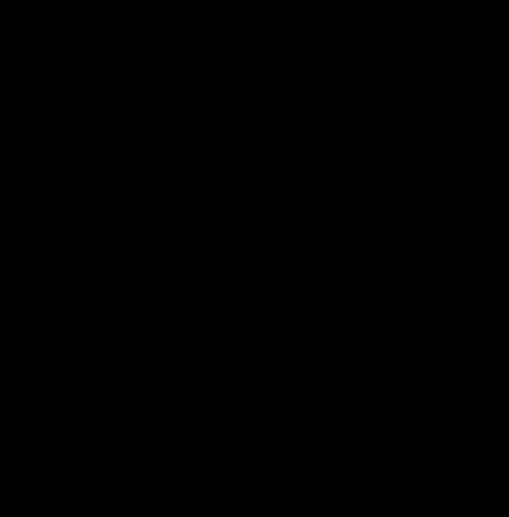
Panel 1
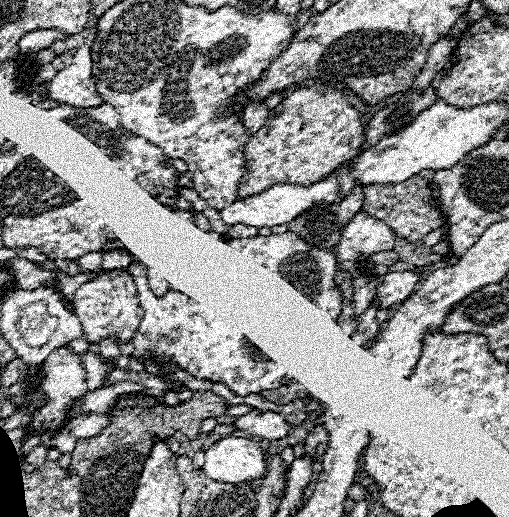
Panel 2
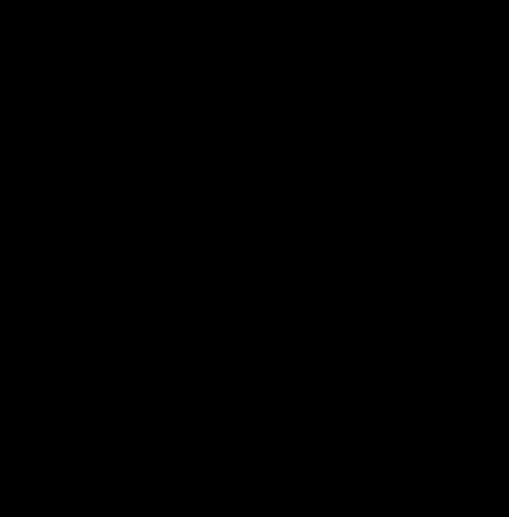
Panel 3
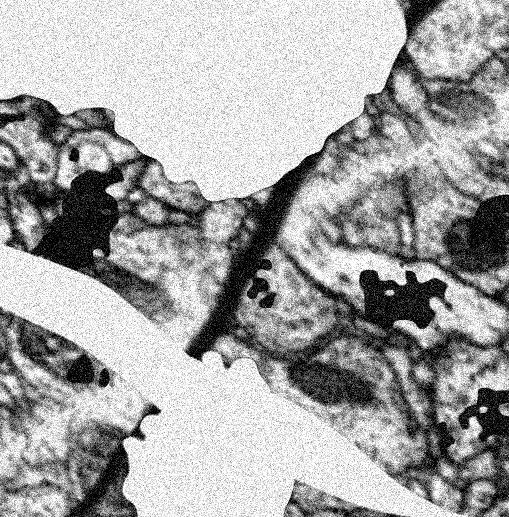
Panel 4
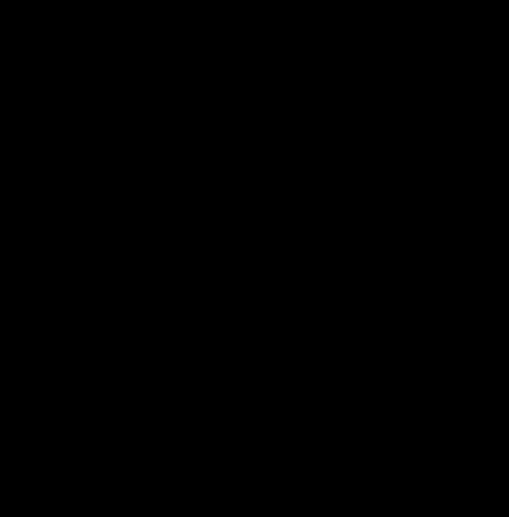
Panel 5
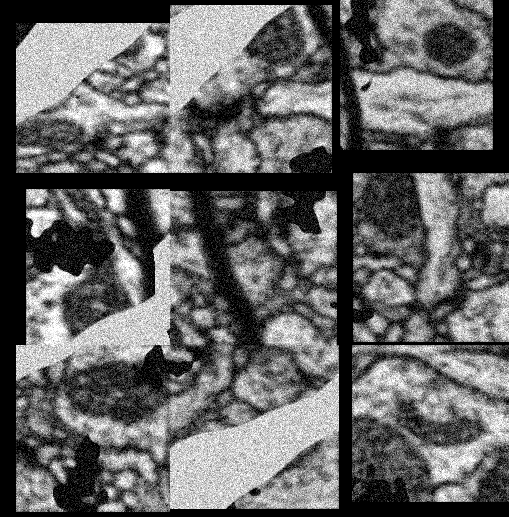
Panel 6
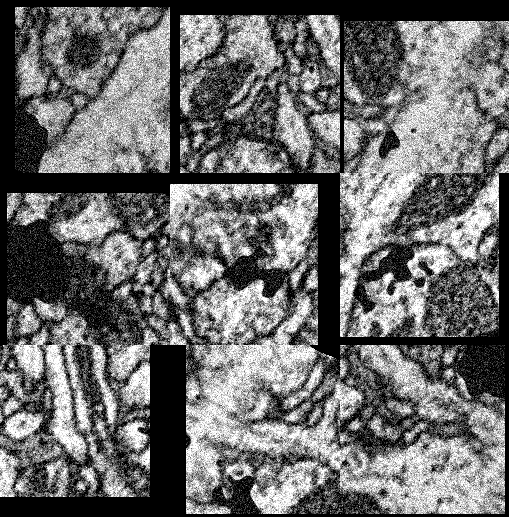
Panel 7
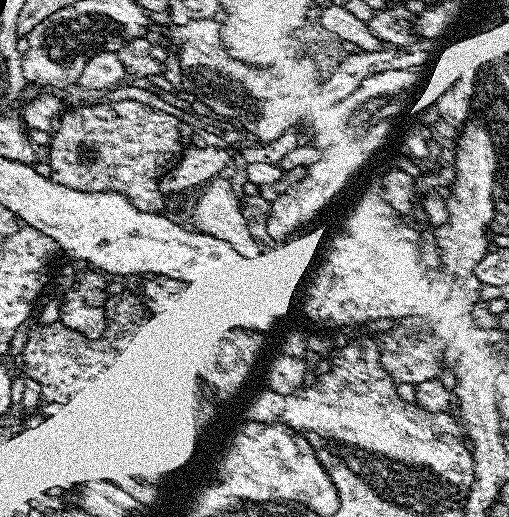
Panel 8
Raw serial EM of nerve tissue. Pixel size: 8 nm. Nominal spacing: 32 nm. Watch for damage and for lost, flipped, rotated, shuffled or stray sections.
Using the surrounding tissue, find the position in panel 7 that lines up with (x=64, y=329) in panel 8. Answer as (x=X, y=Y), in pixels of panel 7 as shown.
(x=207, y=296)

